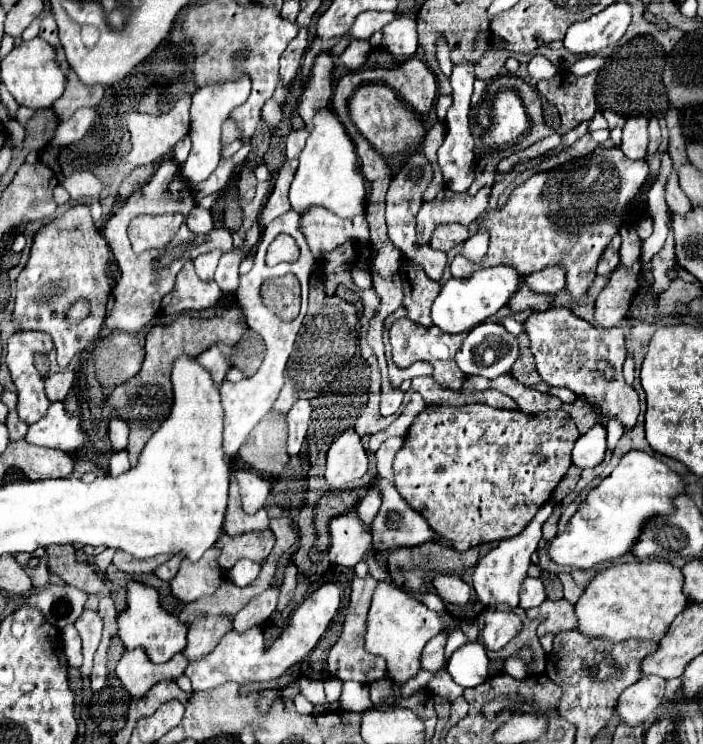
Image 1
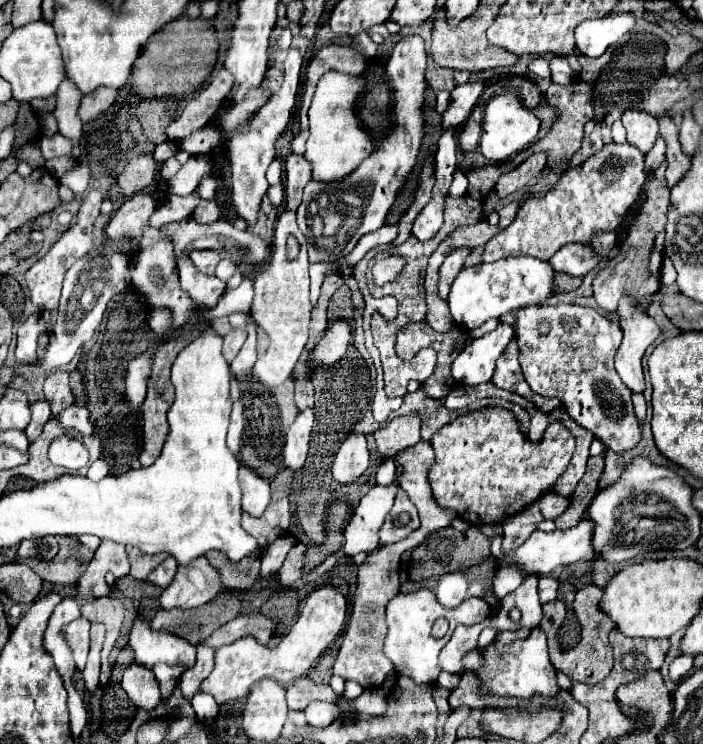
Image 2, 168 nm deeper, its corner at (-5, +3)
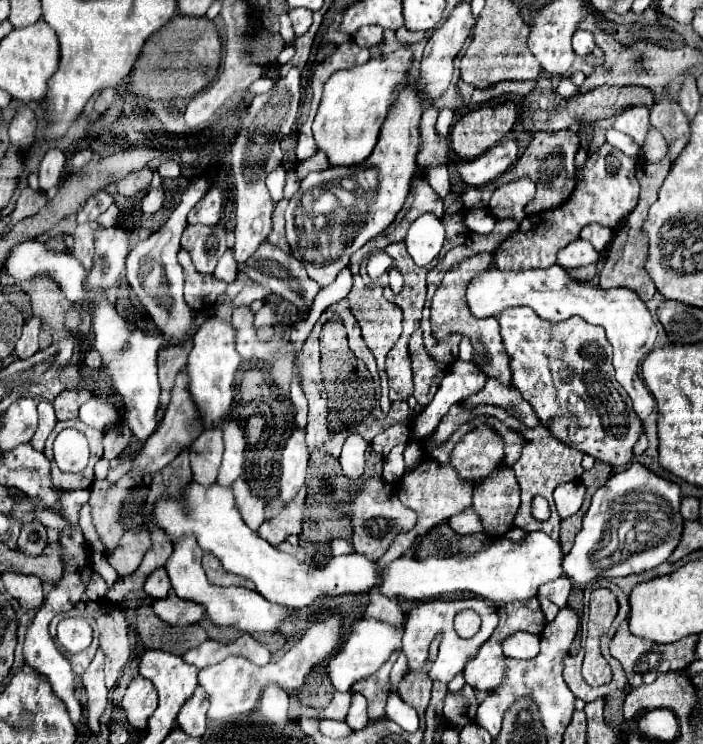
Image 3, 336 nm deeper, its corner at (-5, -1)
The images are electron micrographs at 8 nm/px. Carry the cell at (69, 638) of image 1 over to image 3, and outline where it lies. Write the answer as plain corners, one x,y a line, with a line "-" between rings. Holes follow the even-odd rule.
90,647
88,651
84,653
78,653
78,655
70,655
70,663
72,663
72,669
76,675
82,675
86,671
86,667
90,665
90,661
94,659
94,651
96,647

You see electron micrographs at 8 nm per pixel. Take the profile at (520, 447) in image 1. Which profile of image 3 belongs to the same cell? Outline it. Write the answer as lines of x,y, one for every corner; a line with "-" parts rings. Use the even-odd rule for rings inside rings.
480,425
468,433
452,451
452,465
470,483
490,475
502,461
502,439
492,429

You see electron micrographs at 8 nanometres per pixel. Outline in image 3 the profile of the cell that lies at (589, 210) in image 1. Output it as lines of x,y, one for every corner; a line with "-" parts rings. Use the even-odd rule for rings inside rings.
604,143
600,151
592,153
584,167
584,177
578,183
576,191
570,195
570,199
548,211
546,221
538,225
536,229
530,229
528,233
516,231
498,247
494,253
494,265
502,271
522,271
522,269
548,269
556,263
556,255
560,249
564,249
568,243
578,239
578,233
582,227
590,223
604,223
608,227
618,227
620,221
634,211
640,195
638,181
634,177
634,157
626,157
620,149
612,147
610,143

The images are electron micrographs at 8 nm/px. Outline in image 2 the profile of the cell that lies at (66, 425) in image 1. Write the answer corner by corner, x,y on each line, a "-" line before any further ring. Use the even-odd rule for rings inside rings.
70,405
66,407
64,411
60,411
56,417
54,417
66,431
74,431
78,433
78,437
88,437
92,435
94,427
88,419
88,409
86,407
76,407
76,405

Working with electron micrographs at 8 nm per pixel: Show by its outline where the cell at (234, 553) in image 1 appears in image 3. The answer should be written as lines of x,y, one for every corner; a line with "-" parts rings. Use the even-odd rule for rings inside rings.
204,553
204,559
202,559
202,567
208,575
208,579
214,583
214,585
222,585
222,587
230,587
230,585
244,585
244,587
254,587
252,581
248,579
242,579
242,577
236,577
236,575
230,575
224,571
224,567
218,563
218,557
214,557
212,553

